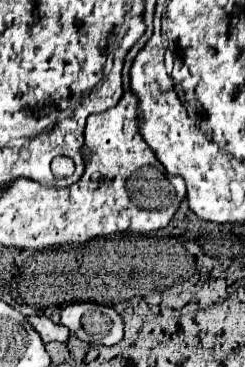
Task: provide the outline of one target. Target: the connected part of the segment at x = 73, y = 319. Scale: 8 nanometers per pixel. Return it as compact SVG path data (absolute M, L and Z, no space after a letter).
M73 303L61 311L61 323L91 345L115 345L123 339L123 317L109 305Z

